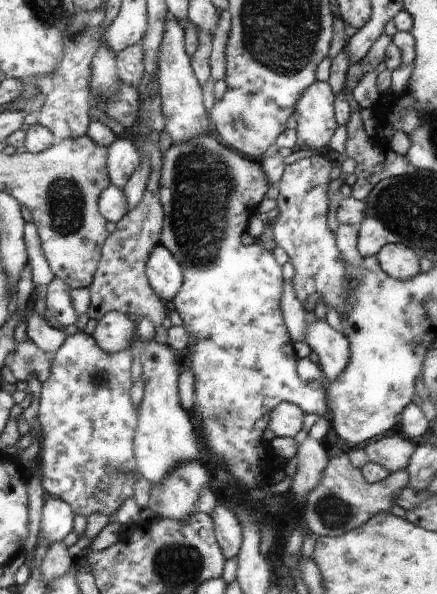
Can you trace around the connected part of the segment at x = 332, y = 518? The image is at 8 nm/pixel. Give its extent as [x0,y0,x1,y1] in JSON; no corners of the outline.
[304,453,408,537]

